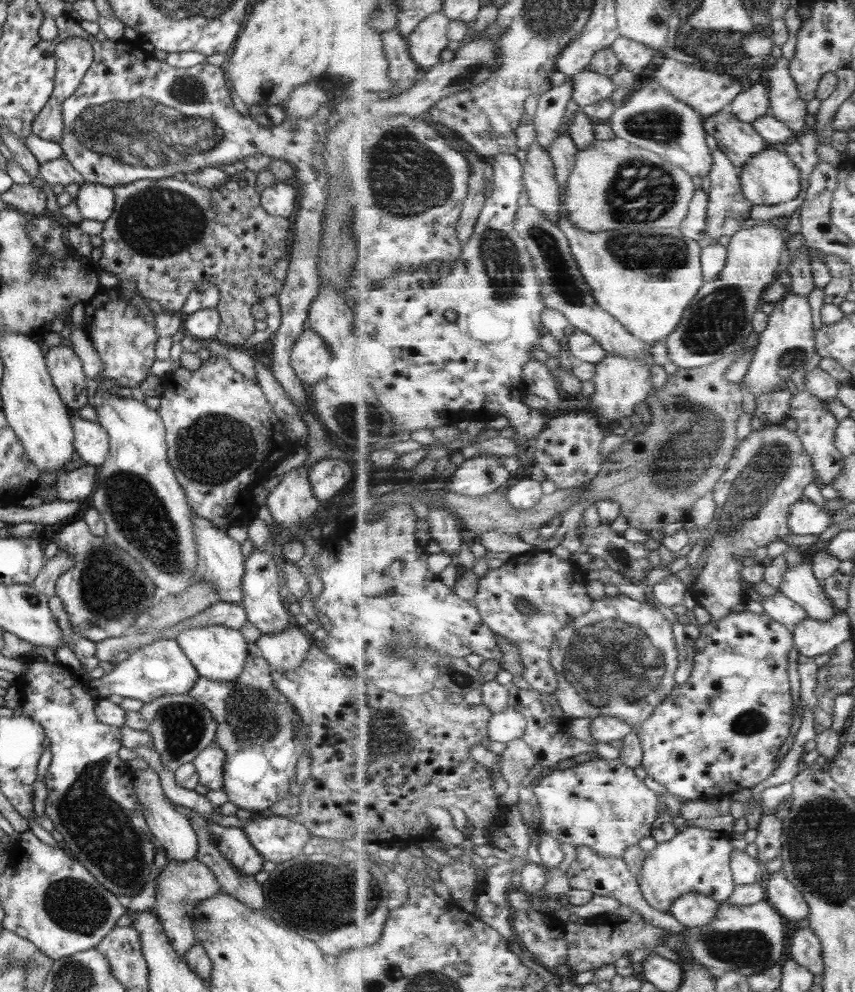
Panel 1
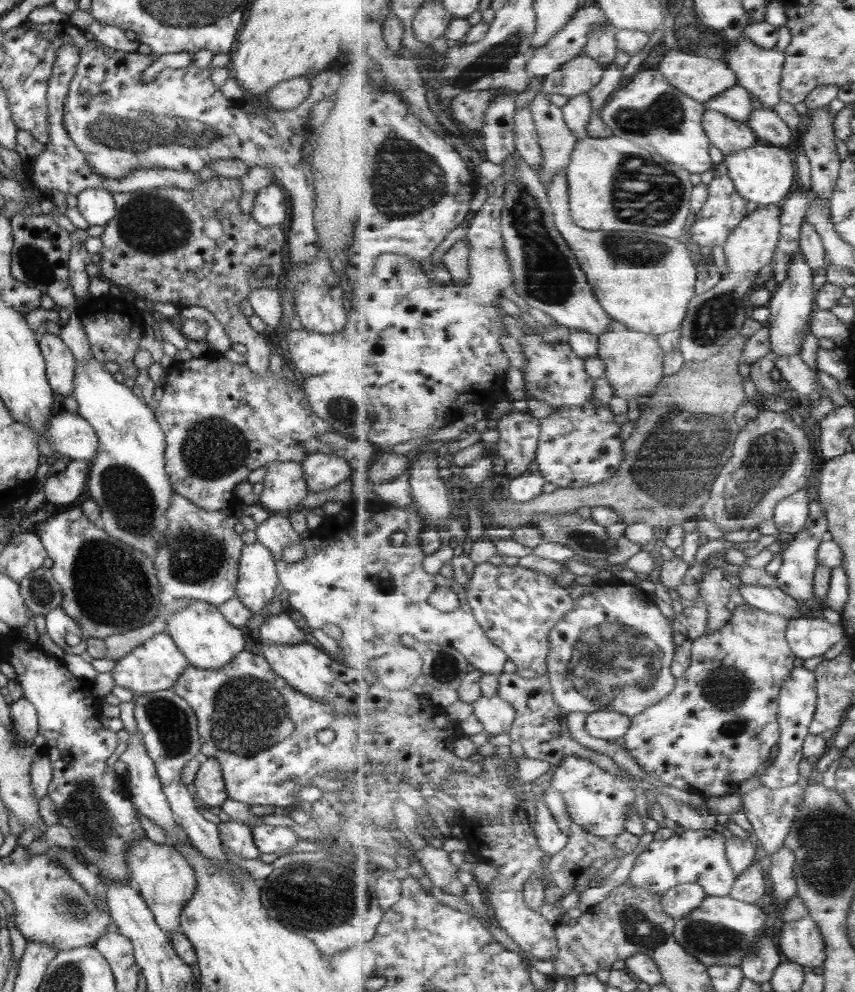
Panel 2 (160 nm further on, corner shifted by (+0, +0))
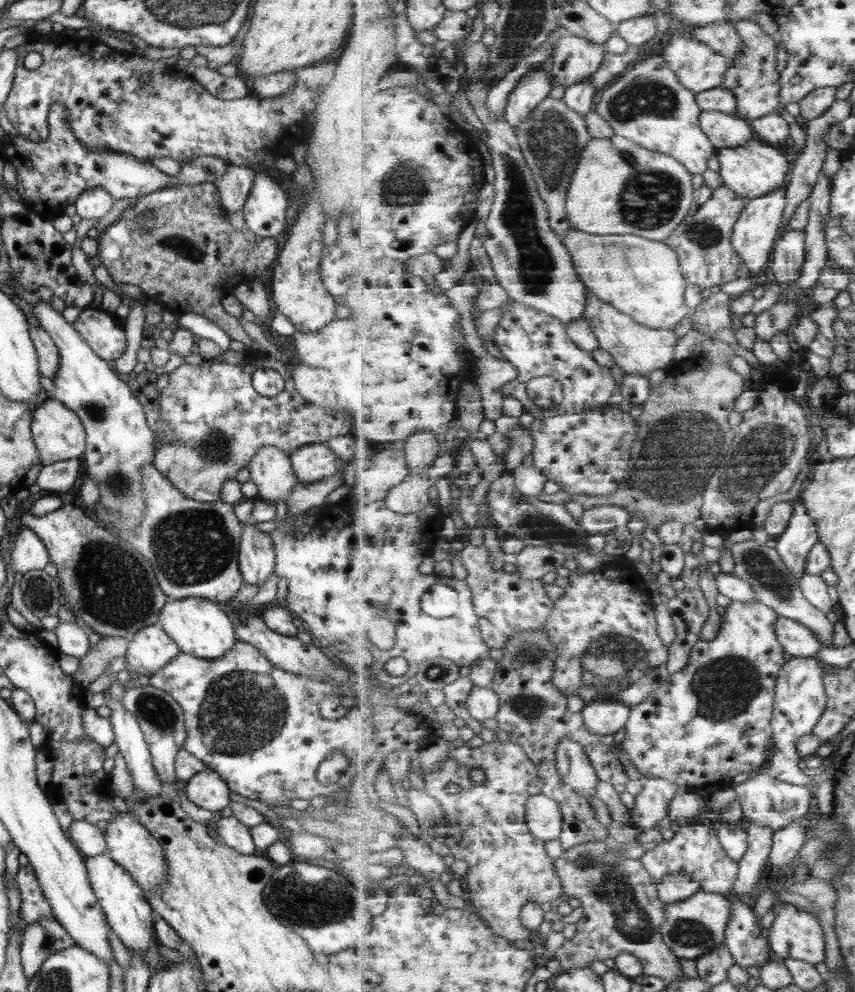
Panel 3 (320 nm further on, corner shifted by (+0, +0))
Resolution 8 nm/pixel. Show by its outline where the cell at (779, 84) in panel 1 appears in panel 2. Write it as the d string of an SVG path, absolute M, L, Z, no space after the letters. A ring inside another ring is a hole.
M741 35L735 48L729 50L726 62L730 68L738 74L739 85L749 90L761 104L763 109L773 110L781 101L781 82L783 82L783 70L786 62L785 52L776 49L765 50L747 36Z

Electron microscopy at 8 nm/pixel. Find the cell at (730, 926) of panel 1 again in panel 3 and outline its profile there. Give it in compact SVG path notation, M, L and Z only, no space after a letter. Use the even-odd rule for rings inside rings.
M701 889L690 899L666 904L666 921L661 934L665 944L680 958L698 959L726 944L726 928L730 923L731 898Z

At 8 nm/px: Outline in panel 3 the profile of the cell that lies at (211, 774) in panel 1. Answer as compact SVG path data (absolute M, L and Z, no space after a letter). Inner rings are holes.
M208 767L186 780L185 796L187 796L187 800L214 814L231 803L230 794L224 780Z

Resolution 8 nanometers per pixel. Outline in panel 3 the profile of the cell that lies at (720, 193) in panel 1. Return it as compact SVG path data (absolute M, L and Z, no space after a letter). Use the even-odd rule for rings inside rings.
M724 185L713 190L711 199L699 206L693 216L688 215L674 230L672 236L666 238L666 243L678 252L682 272L689 282L696 283L702 289L709 289L737 280L739 266L744 262L735 250L732 238L735 223L738 222L745 207L743 198Z

